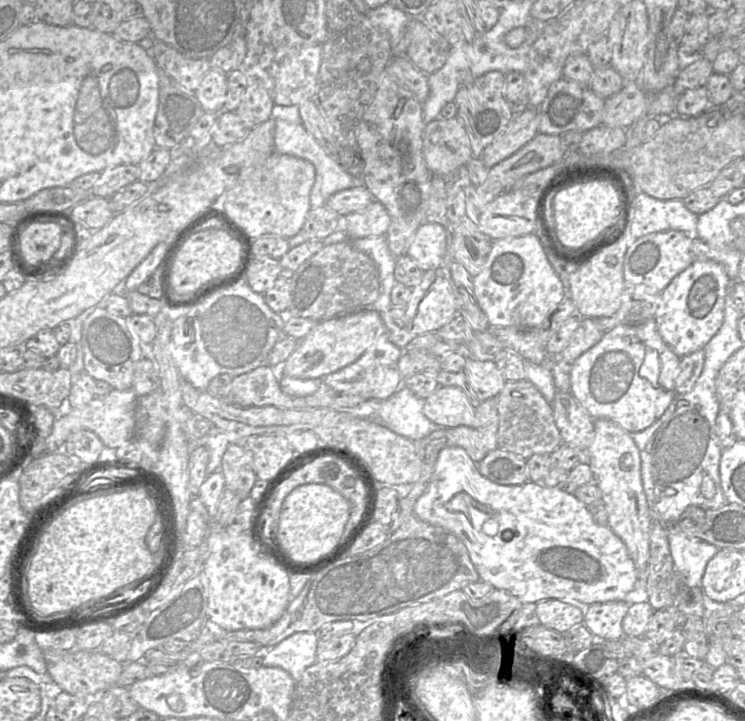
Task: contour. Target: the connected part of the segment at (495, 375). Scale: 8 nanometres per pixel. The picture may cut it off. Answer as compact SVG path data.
M466 359L463 373L481 402L496 397L507 380L494 361L474 361Z

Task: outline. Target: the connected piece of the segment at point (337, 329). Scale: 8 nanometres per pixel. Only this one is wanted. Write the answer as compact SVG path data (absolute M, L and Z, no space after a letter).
M364 309L338 319L319 322L281 365L281 373L298 379L323 379L358 360L383 334L387 334L381 315Z

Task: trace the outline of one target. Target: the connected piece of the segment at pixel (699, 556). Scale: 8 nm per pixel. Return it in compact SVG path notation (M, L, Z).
M669 530L667 535L675 571L686 578L690 586L701 586L701 580L707 563L718 552L718 548L680 530Z

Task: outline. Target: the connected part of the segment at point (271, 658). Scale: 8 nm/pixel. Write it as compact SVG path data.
M299 632L262 653L263 666L278 667L299 681L303 672L316 662L318 637L315 632Z

